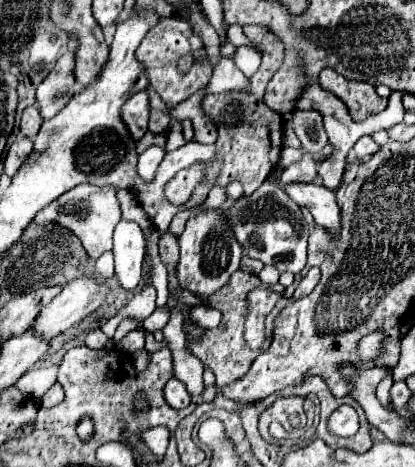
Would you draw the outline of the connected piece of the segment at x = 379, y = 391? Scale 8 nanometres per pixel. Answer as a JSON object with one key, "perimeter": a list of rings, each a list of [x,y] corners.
{"perimeter":[[[386,377],[382,383],[378,383],[378,387],[376,387],[376,399],[388,409],[388,411],[392,411],[392,407],[390,407],[390,389],[392,387],[392,378]]]}

